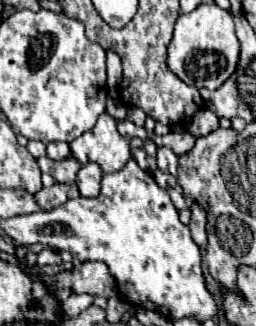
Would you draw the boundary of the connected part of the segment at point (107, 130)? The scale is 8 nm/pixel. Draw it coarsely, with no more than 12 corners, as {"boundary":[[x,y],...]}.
{"boundary":[[102,113],[92,131],[70,143],[72,155],[120,171],[130,145],[116,119]]}

